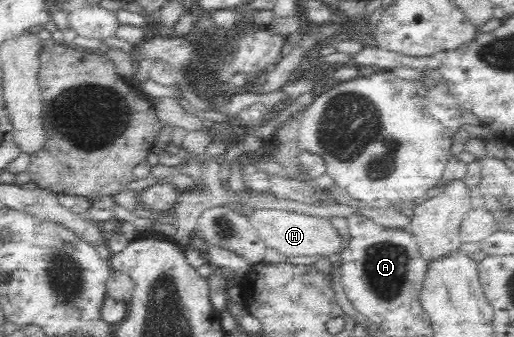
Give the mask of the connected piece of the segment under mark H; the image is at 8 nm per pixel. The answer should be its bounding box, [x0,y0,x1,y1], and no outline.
[249,209,350,260]

